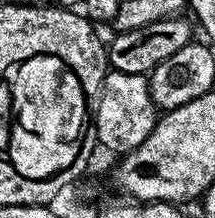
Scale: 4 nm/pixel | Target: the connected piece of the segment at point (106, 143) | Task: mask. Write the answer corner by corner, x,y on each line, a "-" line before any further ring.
110,70
102,82
100,104
96,112
96,136
101,149
111,150
115,156
131,154
152,132
160,111
150,95
150,80
144,74
129,74

